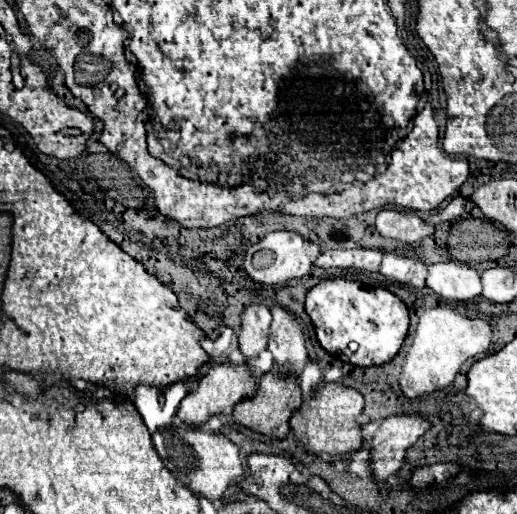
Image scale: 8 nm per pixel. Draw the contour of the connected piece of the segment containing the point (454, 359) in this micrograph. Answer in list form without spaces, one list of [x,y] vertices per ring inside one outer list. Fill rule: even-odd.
[[[436,307],[426,311],[418,321],[414,343],[402,365],[402,373],[398,379],[402,395],[408,399],[416,399],[448,387],[460,371],[460,365],[466,359],[484,353],[490,347],[490,339],[492,329],[482,319],[468,319],[448,307]]]

